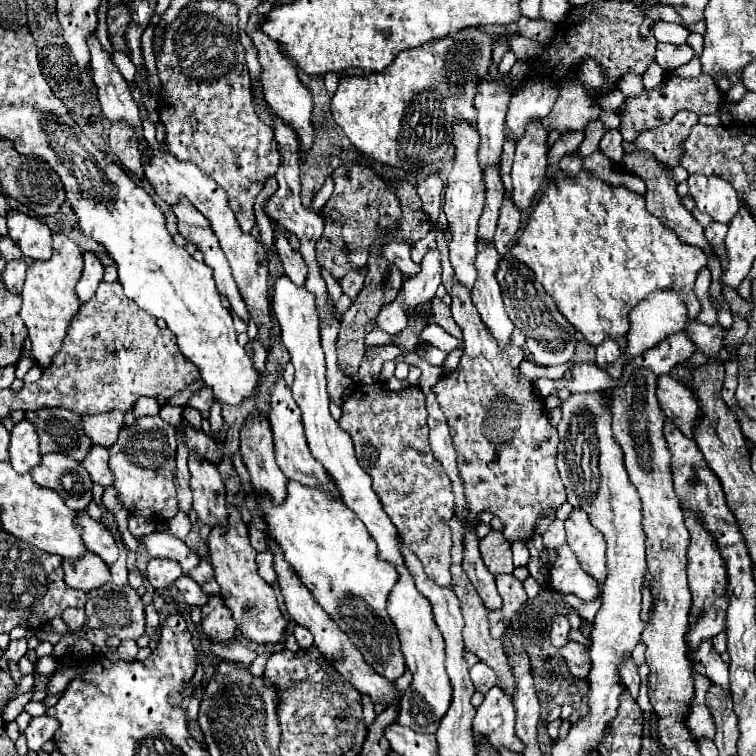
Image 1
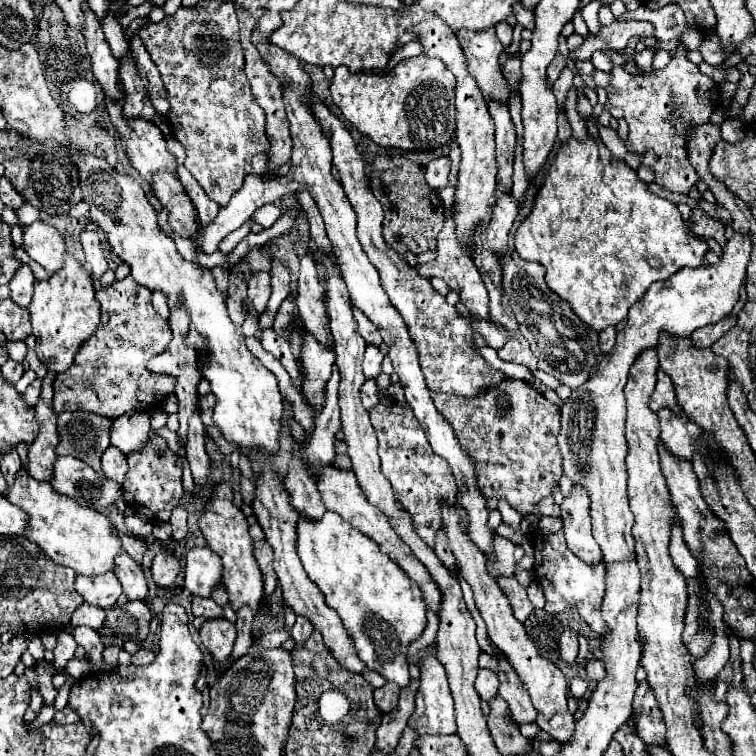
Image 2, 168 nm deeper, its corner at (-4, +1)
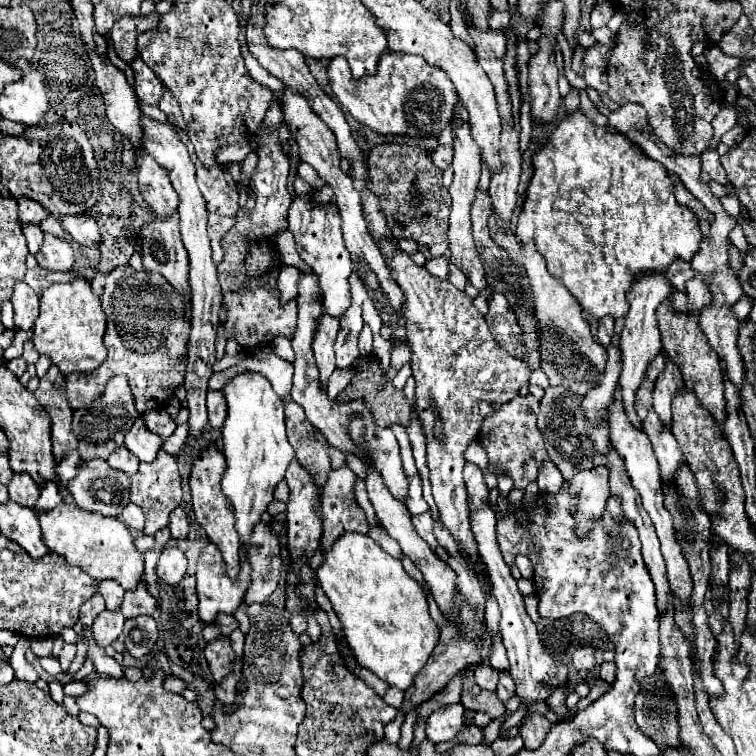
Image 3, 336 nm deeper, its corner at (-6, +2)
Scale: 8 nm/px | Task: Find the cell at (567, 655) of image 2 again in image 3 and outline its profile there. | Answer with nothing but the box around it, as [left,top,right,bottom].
[572,646,596,672]

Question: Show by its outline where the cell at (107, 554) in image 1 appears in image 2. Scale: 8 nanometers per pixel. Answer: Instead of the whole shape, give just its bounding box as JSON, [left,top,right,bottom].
[114,551,148,601]

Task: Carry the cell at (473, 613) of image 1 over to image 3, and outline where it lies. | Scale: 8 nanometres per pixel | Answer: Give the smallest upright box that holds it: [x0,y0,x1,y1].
[520,712,552,750]

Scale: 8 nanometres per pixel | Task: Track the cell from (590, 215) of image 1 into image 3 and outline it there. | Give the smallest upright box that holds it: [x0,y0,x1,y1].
[516,108,702,318]

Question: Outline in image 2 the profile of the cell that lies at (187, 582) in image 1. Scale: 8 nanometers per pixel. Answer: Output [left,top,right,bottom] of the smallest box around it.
[192,599,222,619]

